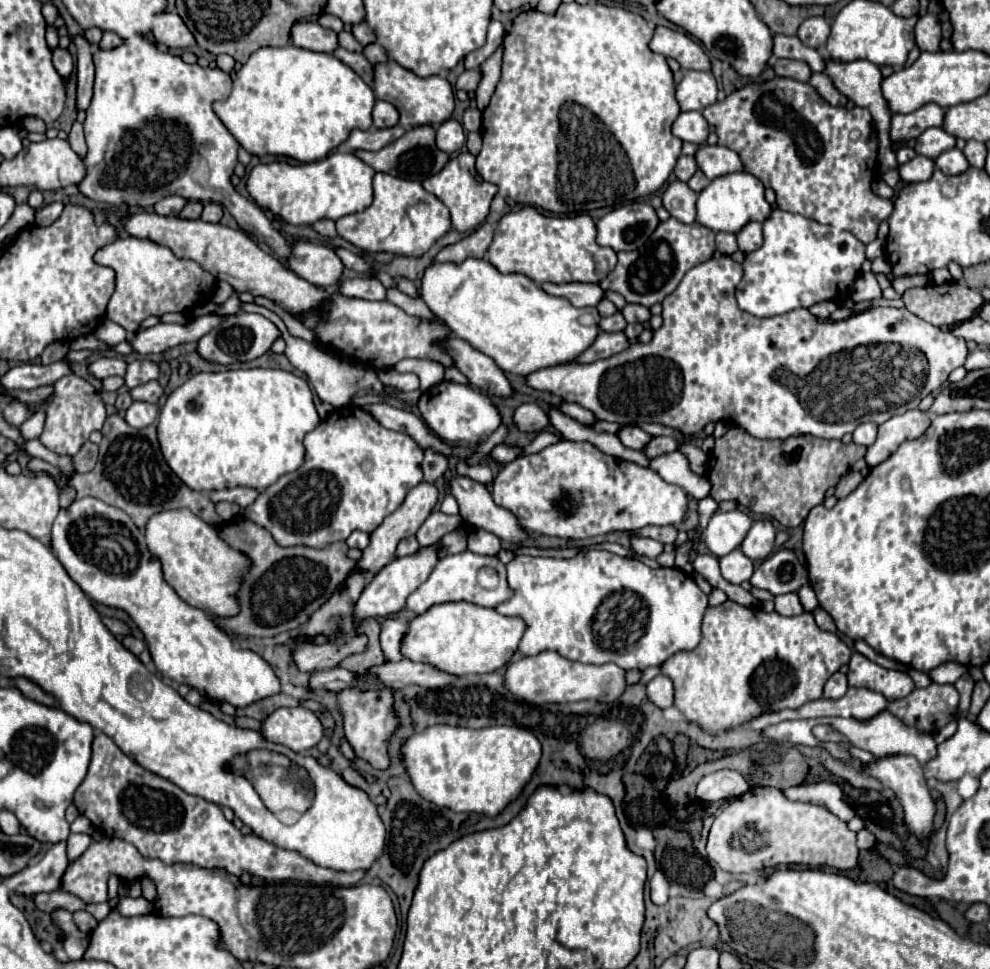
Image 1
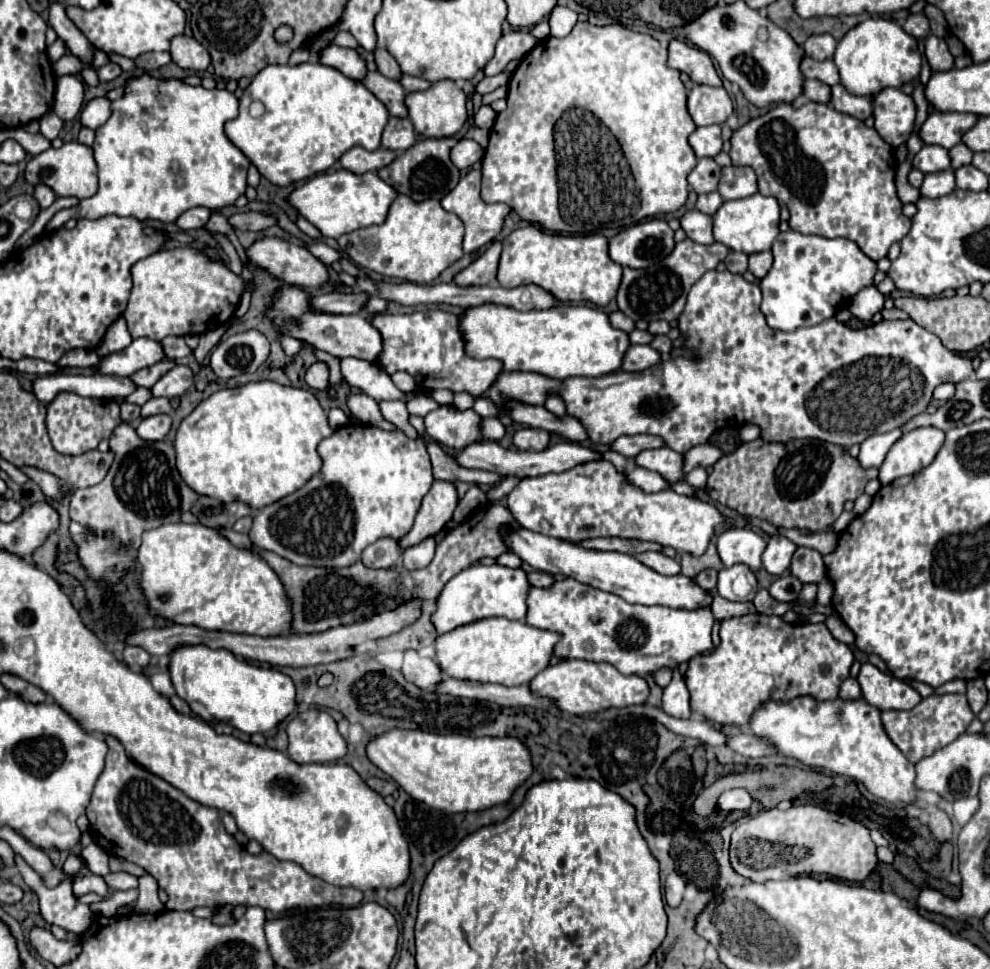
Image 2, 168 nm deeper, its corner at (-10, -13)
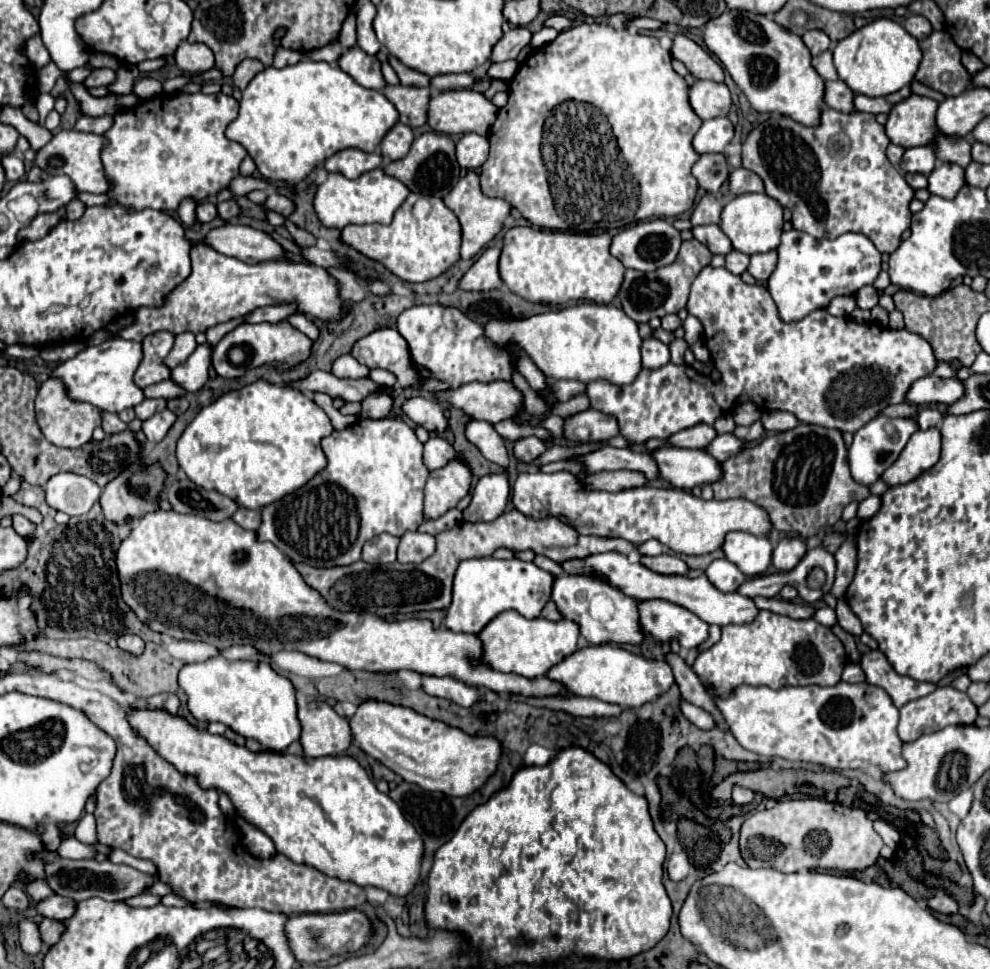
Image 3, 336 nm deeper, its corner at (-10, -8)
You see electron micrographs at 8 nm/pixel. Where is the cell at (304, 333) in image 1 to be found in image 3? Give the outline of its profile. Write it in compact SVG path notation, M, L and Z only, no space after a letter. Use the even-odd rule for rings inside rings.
M341 355L333 363L333 375L341 377L341 379L365 379L365 377L369 377L369 369L365 365L361 365L355 357Z

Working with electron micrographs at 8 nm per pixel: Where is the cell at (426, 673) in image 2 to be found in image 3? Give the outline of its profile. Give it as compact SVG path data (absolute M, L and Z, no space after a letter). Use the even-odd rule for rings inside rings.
M421 675L421 687L425 693L449 699L461 707L471 707L475 701L481 699L481 695L477 695L477 691L471 685L467 685L455 677L449 677L449 675L445 675L445 677Z

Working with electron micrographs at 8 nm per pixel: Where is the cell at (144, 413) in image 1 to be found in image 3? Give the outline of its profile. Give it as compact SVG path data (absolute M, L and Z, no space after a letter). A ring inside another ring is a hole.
M163 409L161 413L155 413L153 417L143 421L143 433L151 443L159 443L167 435L173 423L175 423L175 413L171 413L169 409Z

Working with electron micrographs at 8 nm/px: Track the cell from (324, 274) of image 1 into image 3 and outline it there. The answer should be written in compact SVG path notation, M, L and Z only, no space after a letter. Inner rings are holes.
M223 225L207 233L205 241L223 255L245 263L285 259L285 249L265 231L245 225Z

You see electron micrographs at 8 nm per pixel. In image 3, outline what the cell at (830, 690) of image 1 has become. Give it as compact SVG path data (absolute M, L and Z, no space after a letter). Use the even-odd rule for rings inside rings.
M847 663L841 679L843 679L843 681L849 681L849 683L863 683L863 681L865 681L865 673L863 673L863 669L861 669L859 665Z

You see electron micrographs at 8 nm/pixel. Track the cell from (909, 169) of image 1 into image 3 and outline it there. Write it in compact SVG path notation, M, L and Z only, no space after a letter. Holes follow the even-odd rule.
M939 163L929 175L927 189L931 195L953 199L963 185L965 185L965 177L963 177L963 169L959 165Z

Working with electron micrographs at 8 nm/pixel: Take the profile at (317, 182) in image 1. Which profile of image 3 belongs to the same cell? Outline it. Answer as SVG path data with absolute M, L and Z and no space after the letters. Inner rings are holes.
M373 169L369 173L363 173L357 179L347 179L341 173L327 173L327 181L317 185L313 207L315 207L319 221L325 227L343 229L343 227L353 225L353 223L389 225L393 219L393 213L405 201L407 195L409 195L409 189L399 179L385 175L383 169Z

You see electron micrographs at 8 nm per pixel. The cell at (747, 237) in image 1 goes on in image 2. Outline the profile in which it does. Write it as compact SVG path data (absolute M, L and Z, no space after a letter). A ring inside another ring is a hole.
M769 250L767 252L757 252L757 254L749 256L749 270L755 274L757 280L761 280L769 272L771 264L773 264L773 256L771 256Z

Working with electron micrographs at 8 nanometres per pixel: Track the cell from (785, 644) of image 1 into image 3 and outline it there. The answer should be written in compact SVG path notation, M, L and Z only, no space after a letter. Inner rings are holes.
M759 611L749 625L721 627L719 643L699 653L693 671L701 681L713 681L717 693L729 693L737 685L765 685L771 689L785 685L837 685L845 663L843 643L829 627L815 619L795 621L771 611Z

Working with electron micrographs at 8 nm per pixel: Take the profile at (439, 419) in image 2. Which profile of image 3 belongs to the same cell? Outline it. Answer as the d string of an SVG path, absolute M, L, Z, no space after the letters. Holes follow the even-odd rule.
M423 397L407 399L403 405L403 413L417 425L425 427L429 433L443 433L449 427L449 419L445 417L441 405L437 401L427 401Z

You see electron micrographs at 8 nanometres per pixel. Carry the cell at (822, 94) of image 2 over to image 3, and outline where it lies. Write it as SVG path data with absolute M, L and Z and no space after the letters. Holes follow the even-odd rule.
M825 81L825 105L831 109L843 111L843 113L853 113L853 91L843 83L843 81Z

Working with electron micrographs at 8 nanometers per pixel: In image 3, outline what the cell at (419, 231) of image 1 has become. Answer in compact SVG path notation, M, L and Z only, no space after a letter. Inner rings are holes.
M411 193L395 211L389 225L347 225L341 231L341 239L365 257L383 263L393 275L401 277L403 281L421 283L439 277L459 259L461 227L455 213L443 203L443 199Z

